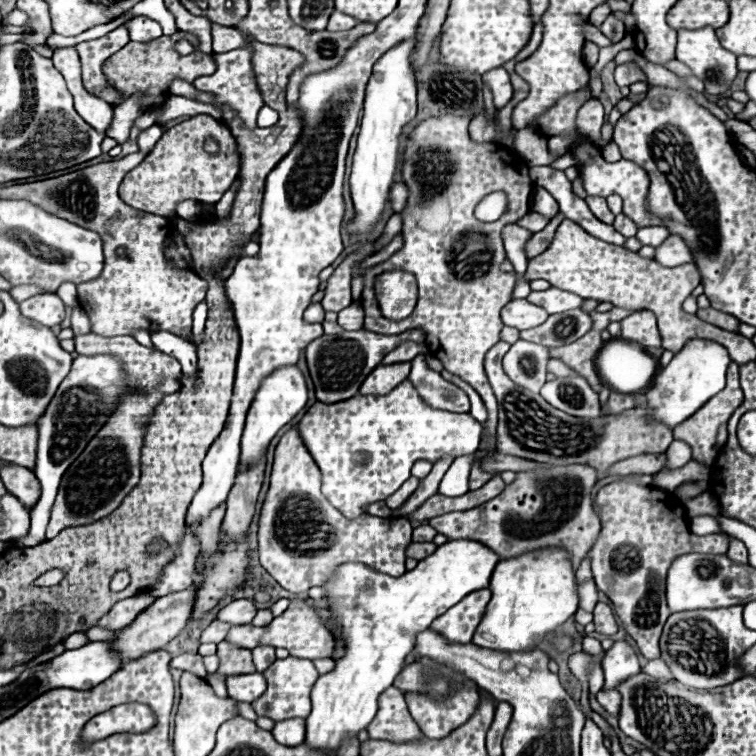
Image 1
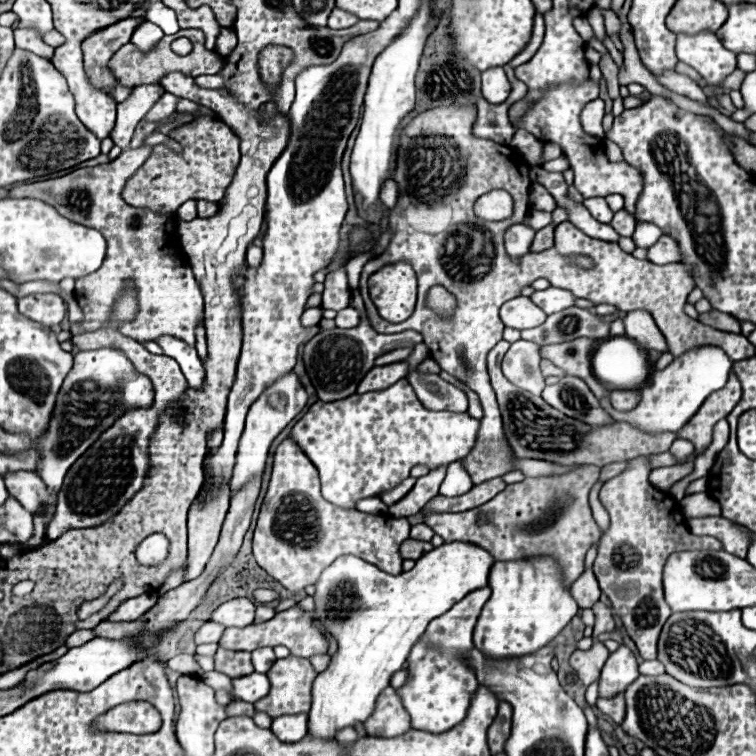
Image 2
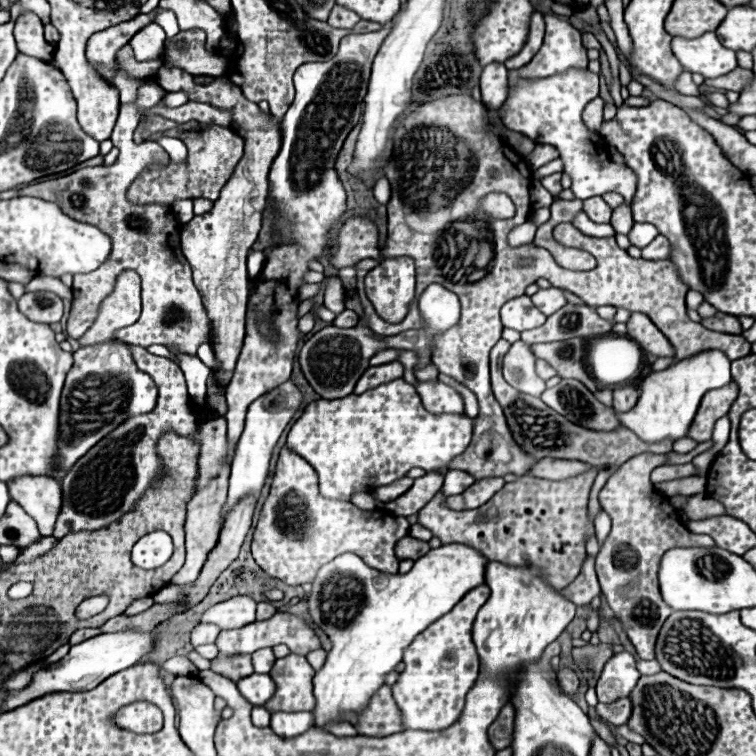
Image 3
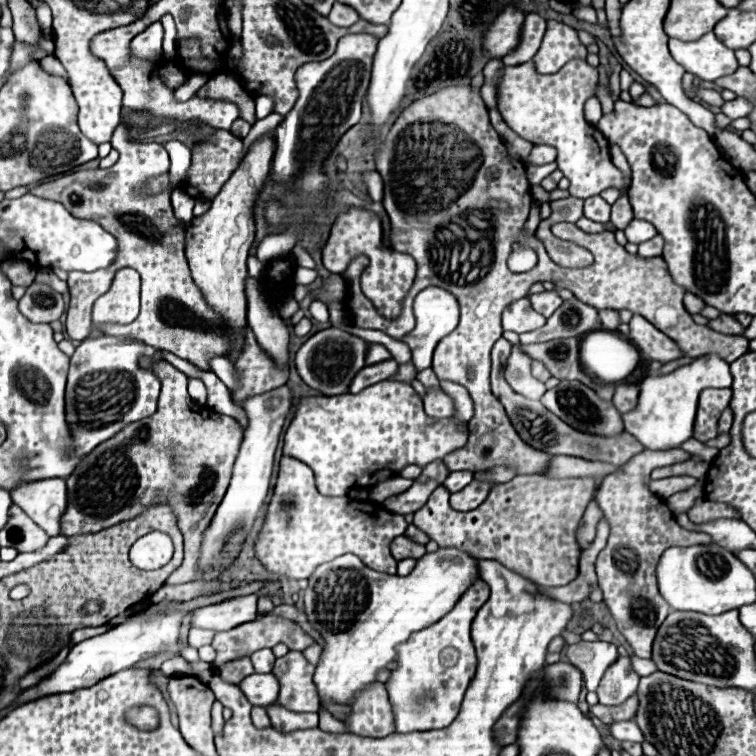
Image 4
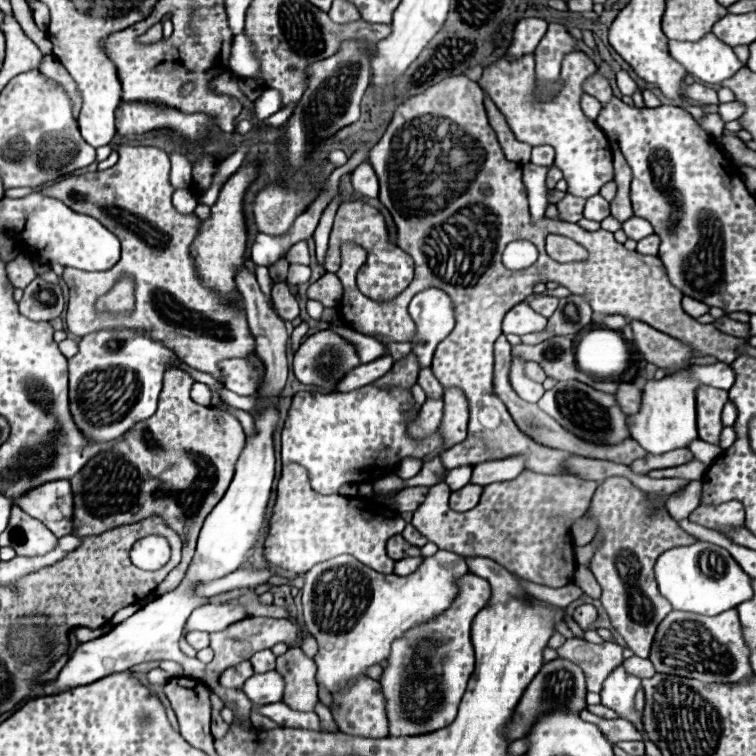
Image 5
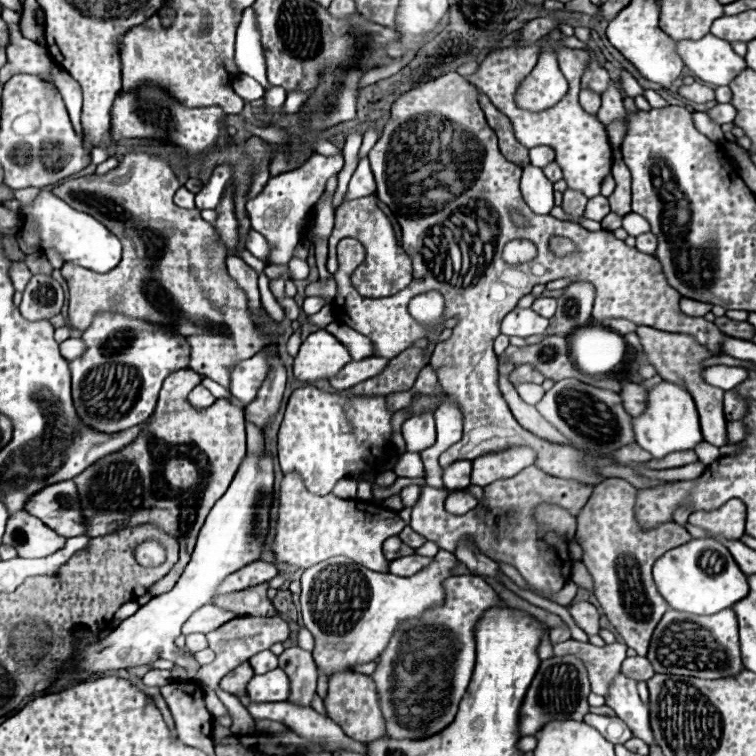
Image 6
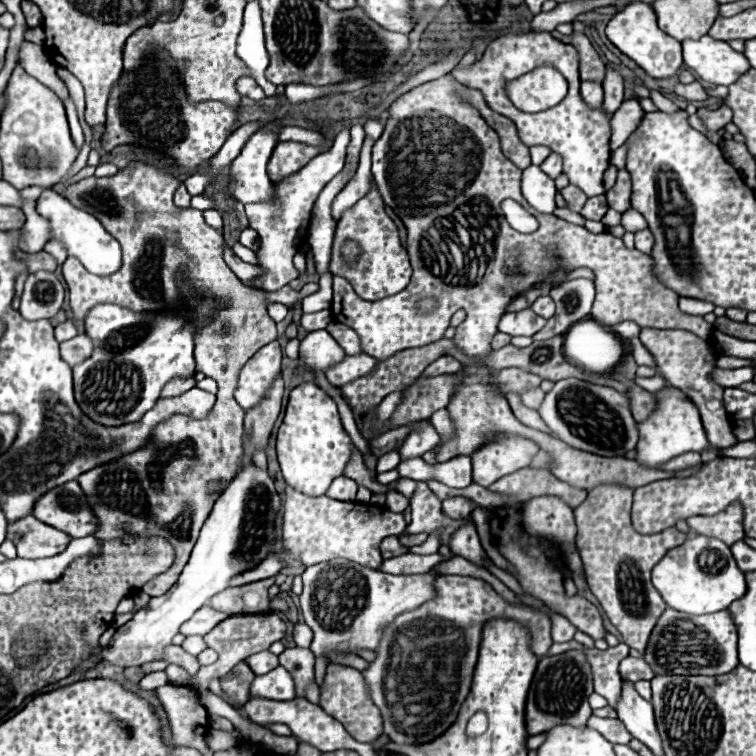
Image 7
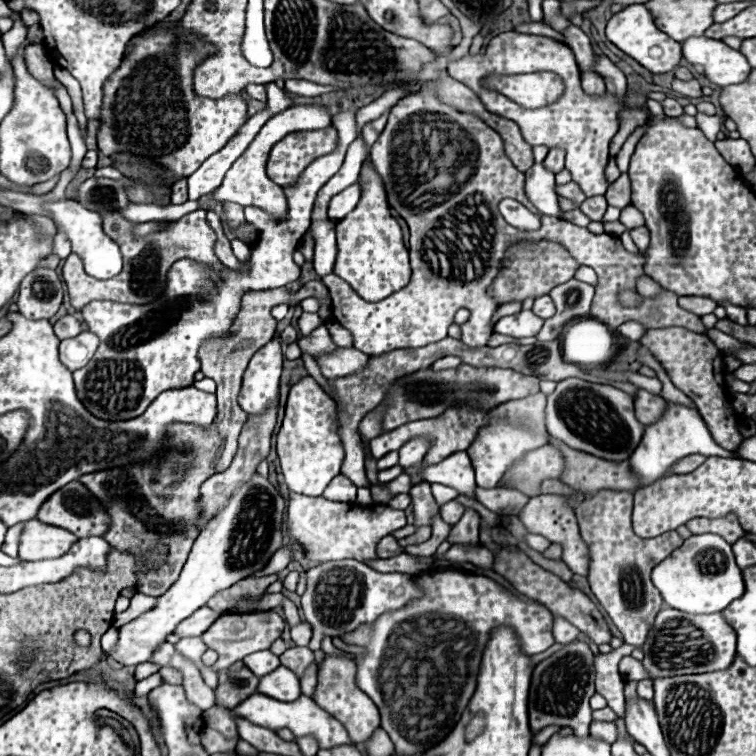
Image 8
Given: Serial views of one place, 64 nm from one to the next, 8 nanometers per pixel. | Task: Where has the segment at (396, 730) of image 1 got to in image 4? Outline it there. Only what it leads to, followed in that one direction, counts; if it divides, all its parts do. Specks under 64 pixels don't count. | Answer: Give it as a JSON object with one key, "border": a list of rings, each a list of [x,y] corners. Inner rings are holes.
{"border":[[[382,682],[368,684],[350,700],[350,716],[344,720],[348,732],[370,738],[384,738],[394,732],[392,710]]]}

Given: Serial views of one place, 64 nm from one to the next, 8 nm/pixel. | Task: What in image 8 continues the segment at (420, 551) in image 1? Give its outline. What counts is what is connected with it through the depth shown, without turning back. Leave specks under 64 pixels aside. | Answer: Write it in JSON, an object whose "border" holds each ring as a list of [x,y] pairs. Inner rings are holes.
{"border":[[[384,536],[384,538],[378,542],[378,546],[376,546],[378,558],[392,558],[392,556],[396,556],[396,554],[400,554],[400,552],[404,552],[404,548],[398,546],[398,540],[396,540],[394,536]]]}

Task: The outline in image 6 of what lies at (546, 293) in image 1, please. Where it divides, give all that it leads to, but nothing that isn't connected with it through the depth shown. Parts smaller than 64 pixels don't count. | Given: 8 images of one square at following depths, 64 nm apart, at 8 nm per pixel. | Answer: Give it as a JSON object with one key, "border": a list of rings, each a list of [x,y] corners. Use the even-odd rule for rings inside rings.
{"border":[[[536,298],[532,304],[532,310],[544,318],[552,318],[556,312],[556,300],[554,298]]]}

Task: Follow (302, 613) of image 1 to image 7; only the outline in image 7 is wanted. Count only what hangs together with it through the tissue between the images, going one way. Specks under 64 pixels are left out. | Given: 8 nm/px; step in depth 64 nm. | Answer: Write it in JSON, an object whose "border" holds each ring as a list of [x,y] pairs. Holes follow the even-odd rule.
{"border":[[[246,614],[246,616],[230,616],[222,622],[218,622],[218,626],[214,626],[206,636],[204,642],[214,648],[218,652],[218,660],[210,666],[202,666],[198,680],[202,682],[202,686],[208,684],[210,678],[222,678],[222,674],[228,674],[238,662],[246,660],[248,656],[262,652],[266,648],[270,648],[270,644],[282,640],[286,634],[286,622],[276,616],[276,614]]]}

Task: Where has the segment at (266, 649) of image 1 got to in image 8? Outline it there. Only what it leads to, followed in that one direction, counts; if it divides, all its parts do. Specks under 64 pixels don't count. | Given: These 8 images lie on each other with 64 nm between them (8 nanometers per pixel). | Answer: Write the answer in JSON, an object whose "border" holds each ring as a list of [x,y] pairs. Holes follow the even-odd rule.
{"border":[[[260,650],[260,652],[248,654],[242,662],[244,662],[244,664],[246,664],[246,668],[250,668],[258,678],[262,678],[262,676],[266,676],[266,674],[274,672],[274,670],[280,666],[278,656],[276,656],[276,654],[272,654],[270,650]]]}

